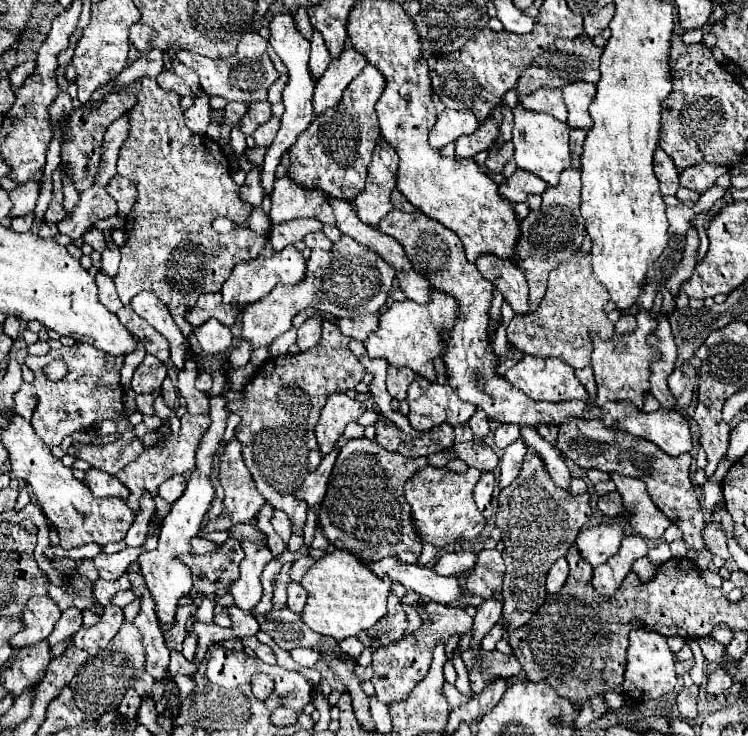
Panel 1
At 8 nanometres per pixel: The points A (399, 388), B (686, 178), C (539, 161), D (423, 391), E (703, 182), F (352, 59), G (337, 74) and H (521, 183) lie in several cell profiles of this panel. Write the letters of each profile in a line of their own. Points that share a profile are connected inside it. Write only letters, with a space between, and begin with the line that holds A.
A
B E
C
D
F G
H

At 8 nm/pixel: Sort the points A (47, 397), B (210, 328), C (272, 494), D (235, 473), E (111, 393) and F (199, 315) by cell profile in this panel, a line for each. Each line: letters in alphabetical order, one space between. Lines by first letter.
A E
B
C
D
F

